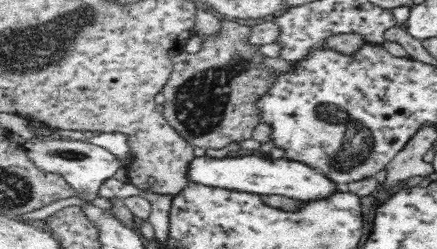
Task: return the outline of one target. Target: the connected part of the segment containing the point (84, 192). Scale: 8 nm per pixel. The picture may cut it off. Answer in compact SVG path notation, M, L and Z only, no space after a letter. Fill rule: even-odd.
M32 137L25 141L22 146L26 154L36 163L38 168L61 174L71 188L75 190L76 196L83 198L84 202L92 202L100 197L101 186L109 178L122 176L130 163L134 163L135 152L130 150L126 160L118 160L114 154L111 154L106 148L94 145L88 141L78 141L71 139L61 139L57 137L42 138Z

